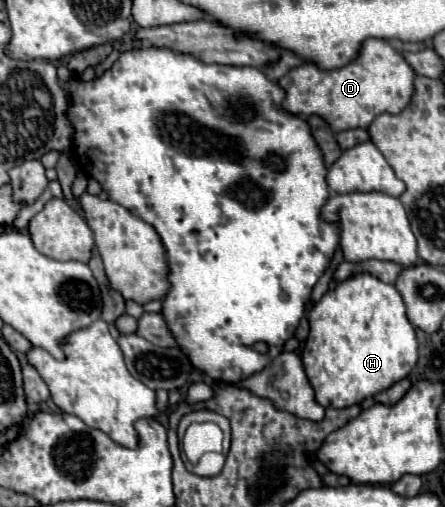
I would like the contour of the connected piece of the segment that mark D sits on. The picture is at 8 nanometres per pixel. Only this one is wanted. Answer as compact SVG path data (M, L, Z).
M368 38L360 44L360 52L350 64L334 70L320 70L306 62L282 76L278 86L286 92L282 102L286 112L296 116L316 114L328 122L332 132L342 132L348 128L368 128L378 114L398 114L404 110L412 96L412 80L414 72L396 48L386 40Z

